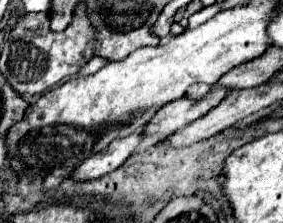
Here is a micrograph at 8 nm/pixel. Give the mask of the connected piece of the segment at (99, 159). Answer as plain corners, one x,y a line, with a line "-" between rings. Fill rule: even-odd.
130,134
128,138
120,138
118,142
112,142
106,150
94,154
84,164
80,164
72,172
72,180
74,182
92,180
92,178
100,178
100,176
120,168
132,156
132,152
142,142
142,138
144,138
142,134

